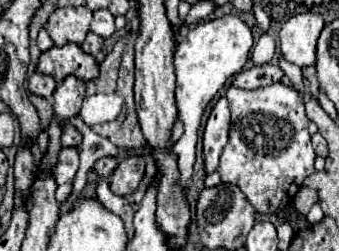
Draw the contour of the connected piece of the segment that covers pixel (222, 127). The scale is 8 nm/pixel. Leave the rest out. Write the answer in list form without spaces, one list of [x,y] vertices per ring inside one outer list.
[[[220,97],[214,105],[206,129],[203,134],[203,155],[206,173],[214,173],[218,169],[218,159],[222,149],[228,143],[228,131],[230,131],[230,109],[226,97]]]

